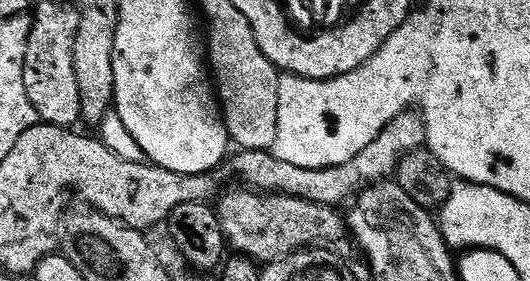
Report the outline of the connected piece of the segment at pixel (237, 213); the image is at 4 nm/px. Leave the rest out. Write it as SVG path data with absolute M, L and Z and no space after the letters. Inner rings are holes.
M247 187L239 188L219 198L218 212L225 242L251 261L281 261L299 249L324 247L335 237L345 236L345 218L341 214L339 217L336 214L339 212L331 205L310 203L301 197L287 197L281 193L257 193Z

